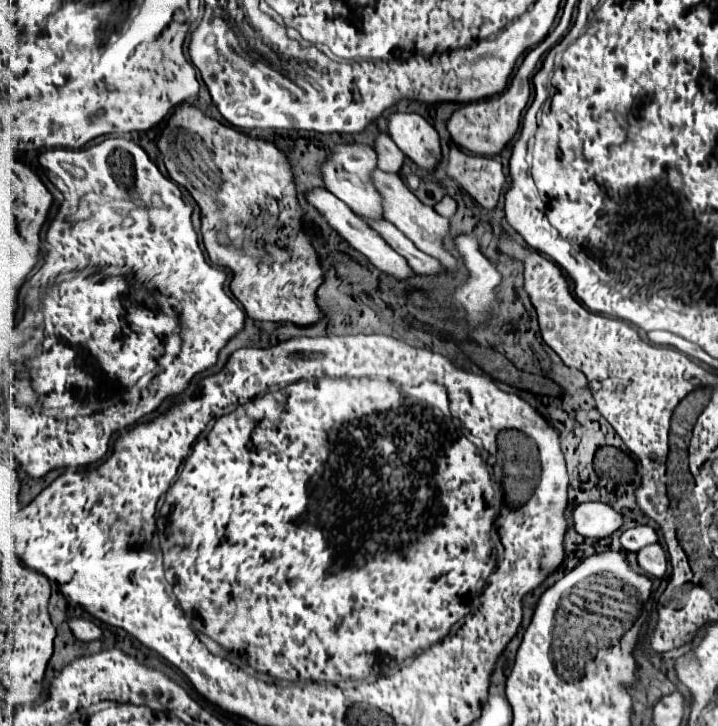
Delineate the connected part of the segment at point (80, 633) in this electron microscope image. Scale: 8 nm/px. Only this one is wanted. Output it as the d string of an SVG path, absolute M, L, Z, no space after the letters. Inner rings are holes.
M71 619L69 627L71 627L71 631L75 633L75 637L77 637L79 641L85 641L85 643L97 641L97 639L103 637L103 631L101 631L95 623L85 621L85 619Z

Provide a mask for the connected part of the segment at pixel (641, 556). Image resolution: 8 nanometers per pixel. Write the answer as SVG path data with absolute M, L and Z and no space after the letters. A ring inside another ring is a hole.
M649 545L637 553L639 567L651 577L663 577L667 571L667 559L661 545Z

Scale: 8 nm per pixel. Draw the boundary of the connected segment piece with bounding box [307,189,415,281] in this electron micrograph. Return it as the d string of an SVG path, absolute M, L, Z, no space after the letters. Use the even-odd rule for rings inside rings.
M311 189L311 191L307 193L307 201L313 203L313 205L323 213L323 217L329 221L329 225L335 227L335 229L339 231L339 235L341 235L353 249L357 249L359 253L363 253L363 255L371 261L373 267L377 267L379 271L383 271L383 273L387 273L387 275L391 275L391 277L395 277L395 279L399 279L399 281L405 281L405 279L409 279L409 277L415 275L413 269L407 265L405 257L401 257L397 251L393 251L393 247L391 247L385 239L381 239L379 233L377 233L373 227L369 227L359 215L355 215L341 199L337 199L333 193L329 193L327 189Z

